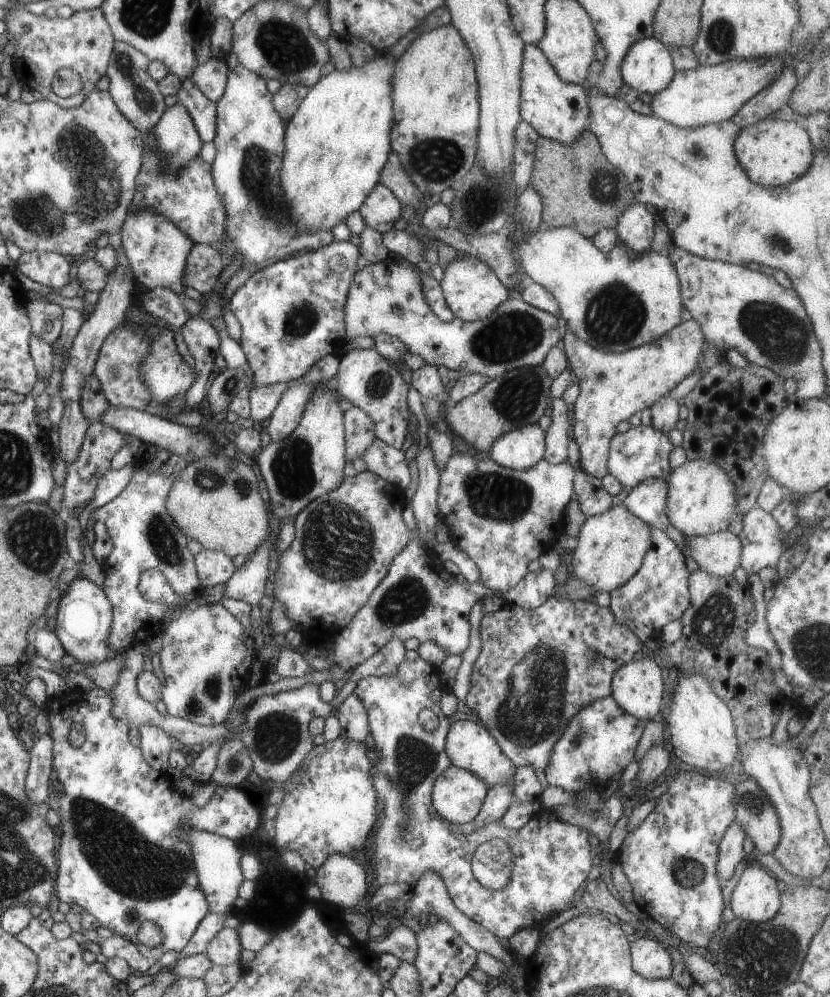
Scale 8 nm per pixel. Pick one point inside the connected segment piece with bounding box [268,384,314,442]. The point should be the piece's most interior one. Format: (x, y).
(284, 420)

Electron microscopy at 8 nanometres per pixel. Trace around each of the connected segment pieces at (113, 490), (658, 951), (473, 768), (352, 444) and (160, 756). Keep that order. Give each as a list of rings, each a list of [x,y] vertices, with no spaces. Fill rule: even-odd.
[[[139,459],[130,463],[128,466],[121,468],[120,470],[110,469],[96,484],[96,490],[94,490],[94,500],[92,500],[92,508],[104,506],[107,502],[110,502],[113,498],[116,498],[132,480],[132,468],[135,464],[138,464]]]
[[[648,937],[631,942],[633,969],[647,979],[670,979],[674,968],[672,957],[663,944]]]
[[[456,720],[450,725],[445,749],[446,754],[452,761],[452,765],[473,772],[478,778],[482,778],[482,782],[488,788],[515,783],[513,778],[517,767],[502,752],[498,741],[482,723],[478,724],[478,722],[473,722],[472,720]]]
[[[352,407],[344,412],[345,453],[347,460],[355,460],[377,439],[374,422],[362,408]]]
[[[140,726],[140,750],[146,762],[153,768],[165,772],[169,766],[170,752],[173,750],[170,736],[158,726]]]

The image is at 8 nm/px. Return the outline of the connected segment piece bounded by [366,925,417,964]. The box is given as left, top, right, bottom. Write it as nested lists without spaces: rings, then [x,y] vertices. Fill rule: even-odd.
[[[397,926],[385,938],[371,938],[366,946],[376,955],[382,953],[394,954],[402,962],[412,964],[417,955],[416,932],[410,927]]]

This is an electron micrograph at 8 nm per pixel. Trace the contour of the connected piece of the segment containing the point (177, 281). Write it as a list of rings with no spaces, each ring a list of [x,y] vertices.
[[[129,210],[128,216],[121,228],[122,247],[124,254],[132,266],[134,277],[146,288],[154,289],[157,286],[170,288],[176,294],[183,297],[184,268],[188,254],[195,242],[184,234],[170,218],[162,218],[160,214],[154,214],[151,210]]]

